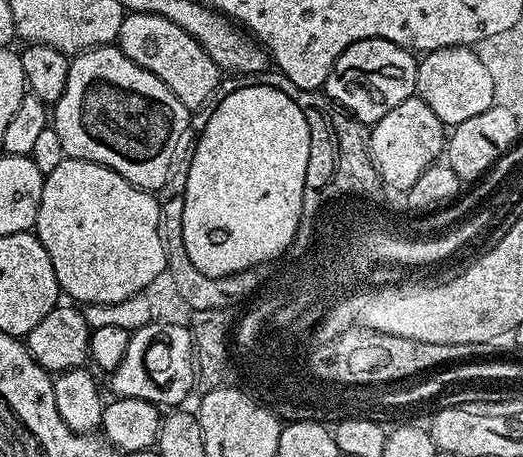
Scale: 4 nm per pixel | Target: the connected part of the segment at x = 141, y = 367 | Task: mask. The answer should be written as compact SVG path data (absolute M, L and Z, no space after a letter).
M150 322L131 332L125 361L110 372L111 395L128 399L137 397L163 409L175 409L187 399L191 386L197 383L197 352L190 330L181 324L169 325Z

